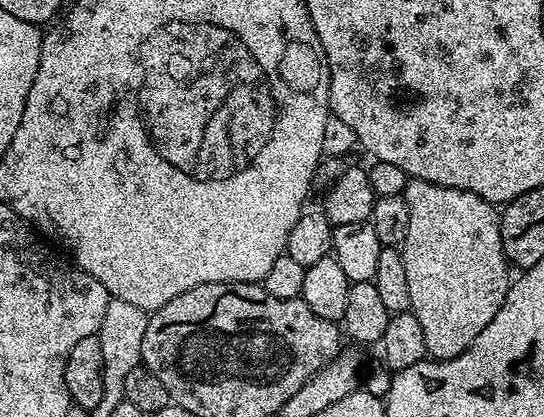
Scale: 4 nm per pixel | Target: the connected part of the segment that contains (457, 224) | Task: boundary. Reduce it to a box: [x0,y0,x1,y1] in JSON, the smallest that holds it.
[399,179,511,359]

